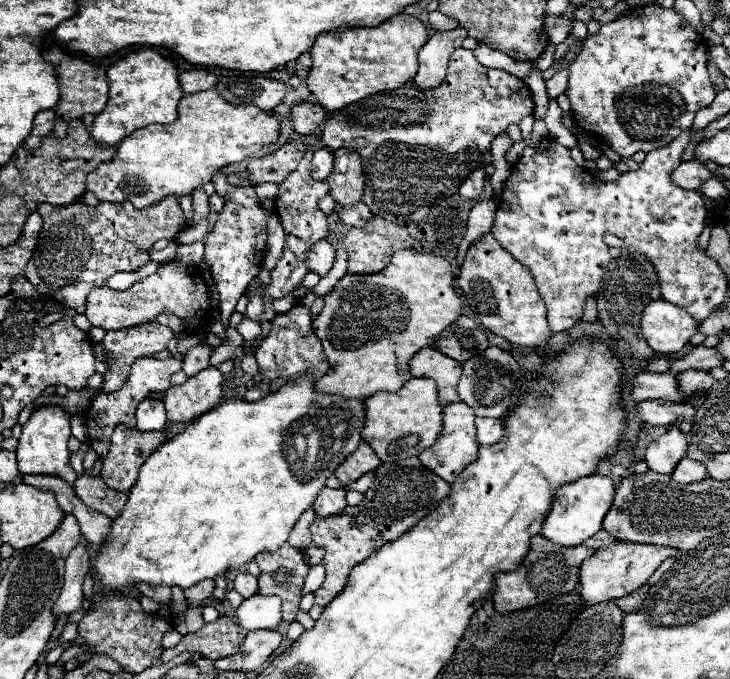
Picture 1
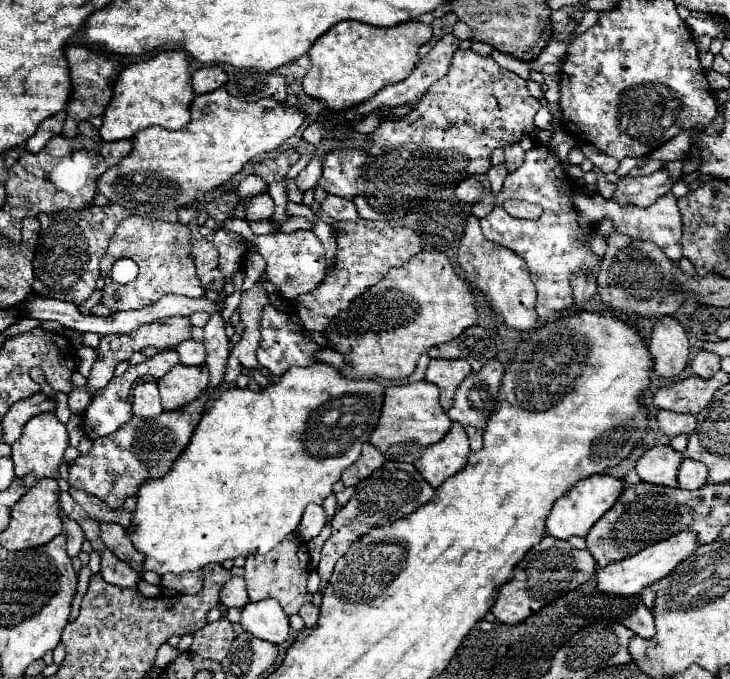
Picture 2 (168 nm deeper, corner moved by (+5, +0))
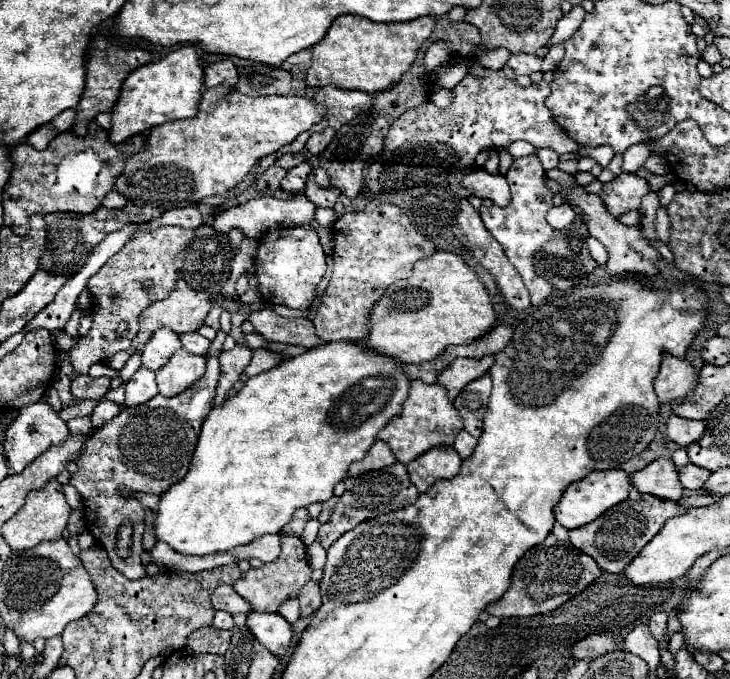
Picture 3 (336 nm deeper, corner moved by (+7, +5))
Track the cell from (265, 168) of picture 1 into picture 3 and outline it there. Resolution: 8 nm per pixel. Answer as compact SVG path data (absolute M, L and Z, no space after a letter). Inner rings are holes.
M290 152L290 154L284 154L282 158L278 158L276 160L276 164L278 166L282 166L282 168L286 168L286 170L290 170L290 168L294 168L294 166L298 166L300 162L304 162L306 160L306 156L304 154L294 154L294 152Z

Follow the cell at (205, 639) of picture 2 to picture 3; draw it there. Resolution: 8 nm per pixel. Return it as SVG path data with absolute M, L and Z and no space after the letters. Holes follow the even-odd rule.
M212 626L208 628L198 628L188 636L188 646L194 652L214 652L214 654L224 654L228 650L232 632L228 630L216 630Z

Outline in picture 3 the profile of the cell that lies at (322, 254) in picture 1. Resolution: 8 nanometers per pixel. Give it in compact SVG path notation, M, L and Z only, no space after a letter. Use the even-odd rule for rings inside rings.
M310 226L278 228L260 240L254 270L258 276L260 294L266 302L294 310L308 310L316 296L316 286L326 272L326 254L320 246L318 234Z

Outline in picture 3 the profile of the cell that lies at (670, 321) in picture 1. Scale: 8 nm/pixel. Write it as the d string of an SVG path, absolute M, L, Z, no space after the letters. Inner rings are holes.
M664 356L660 374L656 376L654 382L654 390L660 404L680 402L686 400L688 394L694 390L694 382L696 382L696 370L688 360Z

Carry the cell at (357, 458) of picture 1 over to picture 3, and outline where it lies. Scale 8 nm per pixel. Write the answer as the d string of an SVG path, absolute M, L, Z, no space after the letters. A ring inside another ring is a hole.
M376 440L374 446L370 448L368 456L360 462L354 462L348 470L348 476L358 476L362 472L370 472L370 470L380 470L386 466L392 466L392 462L396 462L396 456L392 454L392 450L388 448L388 444Z

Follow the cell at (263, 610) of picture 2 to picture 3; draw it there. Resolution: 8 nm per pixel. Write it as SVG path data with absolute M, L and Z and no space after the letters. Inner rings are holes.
M248 614L248 628L258 638L262 646L266 646L274 656L284 656L292 642L292 628L290 624L274 614Z

